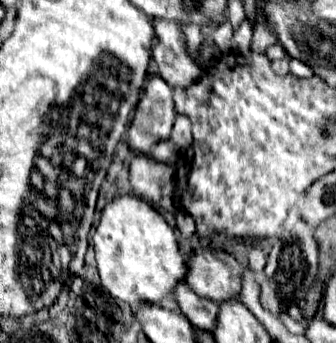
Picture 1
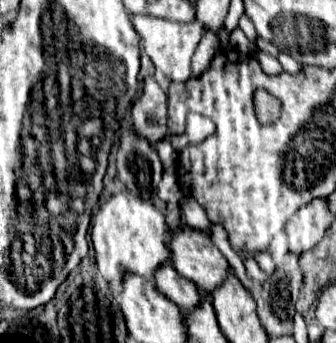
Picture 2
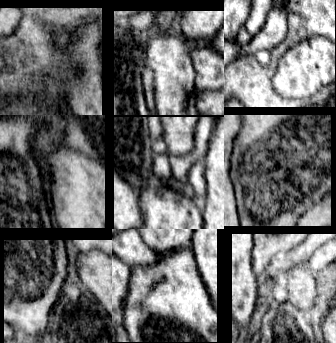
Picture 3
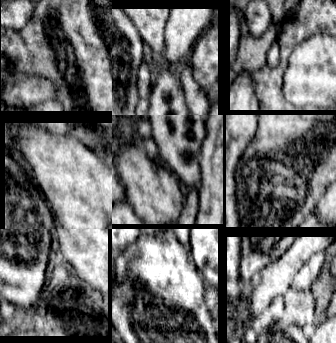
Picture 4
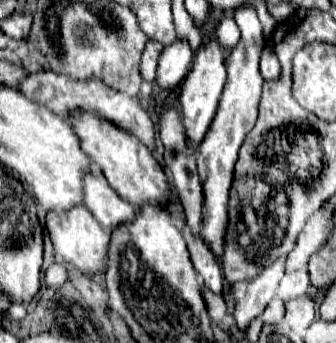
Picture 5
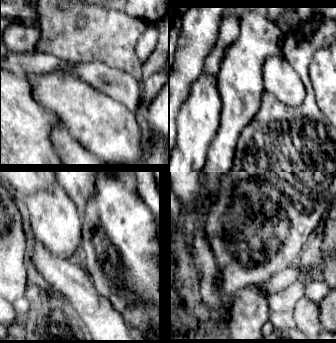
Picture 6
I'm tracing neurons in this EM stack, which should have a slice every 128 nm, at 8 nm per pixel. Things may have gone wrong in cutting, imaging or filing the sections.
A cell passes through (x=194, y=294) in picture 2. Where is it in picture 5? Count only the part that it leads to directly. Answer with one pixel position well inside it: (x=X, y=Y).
(x=105, y=205)

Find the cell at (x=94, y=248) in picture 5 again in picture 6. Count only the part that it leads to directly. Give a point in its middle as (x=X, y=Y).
(x=55, y=221)

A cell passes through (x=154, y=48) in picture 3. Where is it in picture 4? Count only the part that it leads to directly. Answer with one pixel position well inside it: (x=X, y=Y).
(x=179, y=125)

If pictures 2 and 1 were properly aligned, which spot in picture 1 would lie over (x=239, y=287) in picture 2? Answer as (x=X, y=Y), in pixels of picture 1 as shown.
(x=235, y=288)

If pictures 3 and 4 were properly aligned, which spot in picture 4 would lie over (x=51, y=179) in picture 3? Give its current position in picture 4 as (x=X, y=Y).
(x=64, y=186)

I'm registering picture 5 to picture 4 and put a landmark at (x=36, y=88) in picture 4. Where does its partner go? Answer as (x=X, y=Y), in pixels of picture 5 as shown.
(x=36, y=92)

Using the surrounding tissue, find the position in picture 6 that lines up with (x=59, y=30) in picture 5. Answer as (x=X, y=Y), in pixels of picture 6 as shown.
(x=56, y=25)

